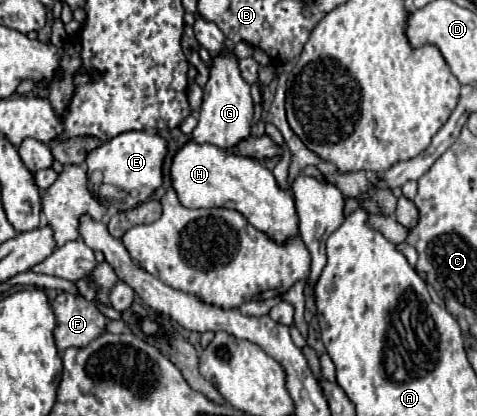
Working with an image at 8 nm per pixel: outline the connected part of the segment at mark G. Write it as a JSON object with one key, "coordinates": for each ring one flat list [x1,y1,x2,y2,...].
{"coordinates":[[235,55,215,57,211,77,205,85,203,105,199,111,199,125,191,133,193,141,231,149,251,135,251,121,253,121,253,101,249,93,249,83,245,83,239,73,237,57]]}

